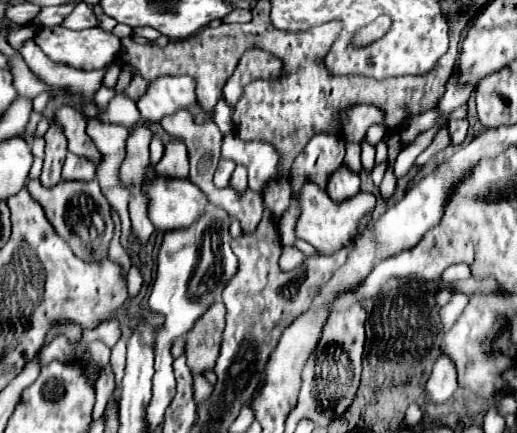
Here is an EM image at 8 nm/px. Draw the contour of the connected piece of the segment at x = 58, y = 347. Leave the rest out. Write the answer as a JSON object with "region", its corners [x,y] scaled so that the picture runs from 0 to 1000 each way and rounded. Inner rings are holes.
{"region":[[[126,778],[103,783],[95,797],[87,797],[75,820],[75,838],[81,845],[99,838],[103,831],[122,834],[122,829],[130,829],[130,838],[145,834],[145,806],[133,797],[133,788]]]}

